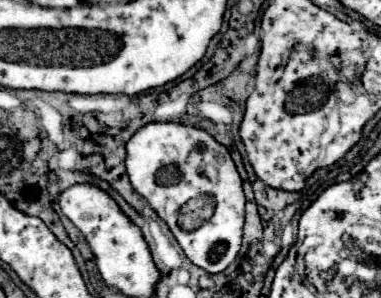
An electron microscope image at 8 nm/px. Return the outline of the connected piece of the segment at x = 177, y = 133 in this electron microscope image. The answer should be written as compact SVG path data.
M175 122L145 124L131 136L125 148L125 166L133 190L145 198L157 216L169 226L185 256L209 274L223 272L239 252L245 218L241 178L229 150L205 130Z

